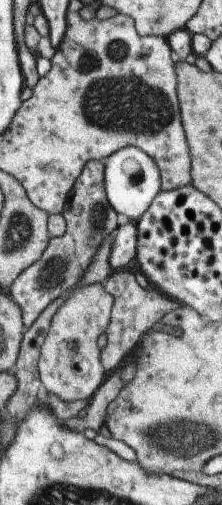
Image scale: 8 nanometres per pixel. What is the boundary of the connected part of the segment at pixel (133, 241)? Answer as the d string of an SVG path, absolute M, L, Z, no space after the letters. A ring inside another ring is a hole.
M131 220L120 225L114 233L109 264L112 269L128 267L137 254L137 224Z

